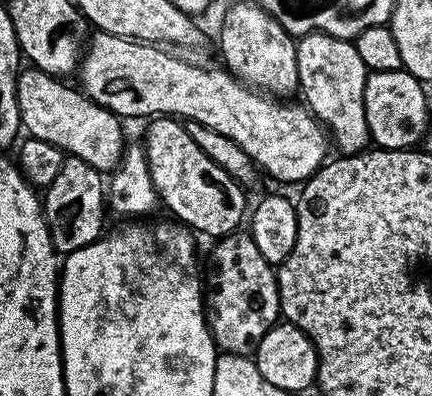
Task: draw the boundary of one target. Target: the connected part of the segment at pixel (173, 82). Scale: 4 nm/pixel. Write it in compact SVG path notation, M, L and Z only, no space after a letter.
M95 31L89 37L86 51L82 54L76 80L79 80L77 83L88 99L104 106L119 118L127 118L126 116L153 118L163 115L181 118L183 121L195 120L203 123L216 134L222 134L232 142L236 142L236 145L248 154L252 164L262 172L266 171L274 180L283 180L286 184L296 183L297 185L299 182L309 180L322 167L327 159L328 133L318 123L318 119L310 113L309 108L301 103L290 104L294 102L263 94L247 86L225 67L205 68L202 64L189 64L188 61L181 60L170 52L173 51L157 44L148 44L140 40L129 40L127 36Z

